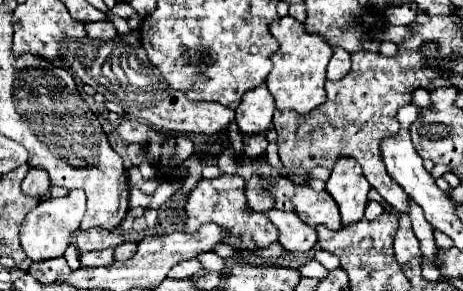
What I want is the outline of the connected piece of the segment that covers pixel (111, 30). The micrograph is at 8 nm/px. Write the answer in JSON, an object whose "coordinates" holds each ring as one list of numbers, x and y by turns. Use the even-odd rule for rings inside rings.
{"coordinates":[[104,20,104,22,94,22,94,24,88,24,86,26,86,34,88,38,100,38,100,40,112,40,116,36,116,28,110,20]]}

